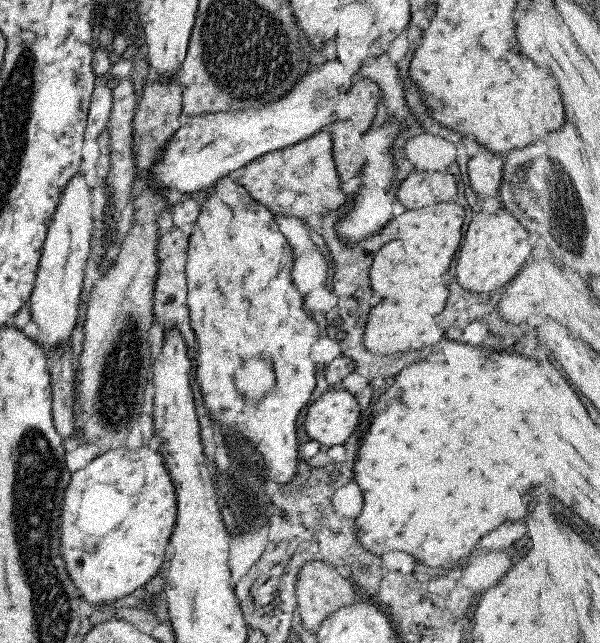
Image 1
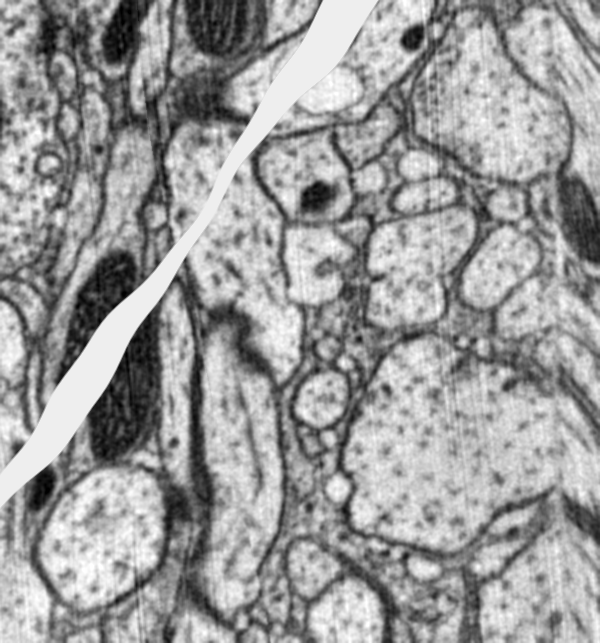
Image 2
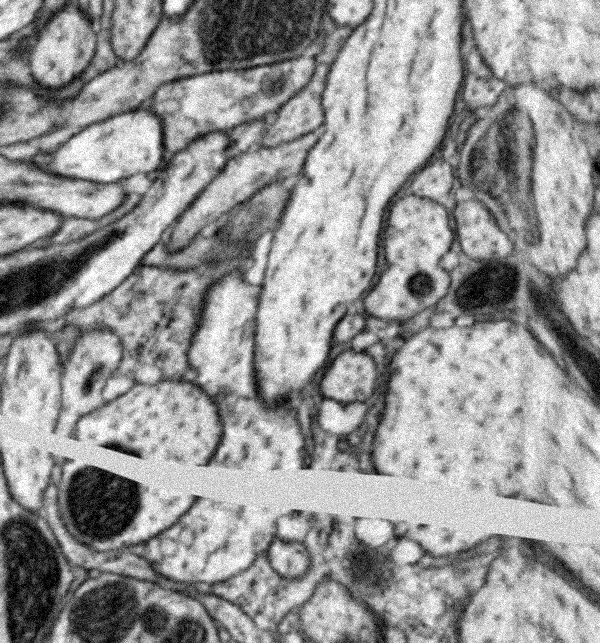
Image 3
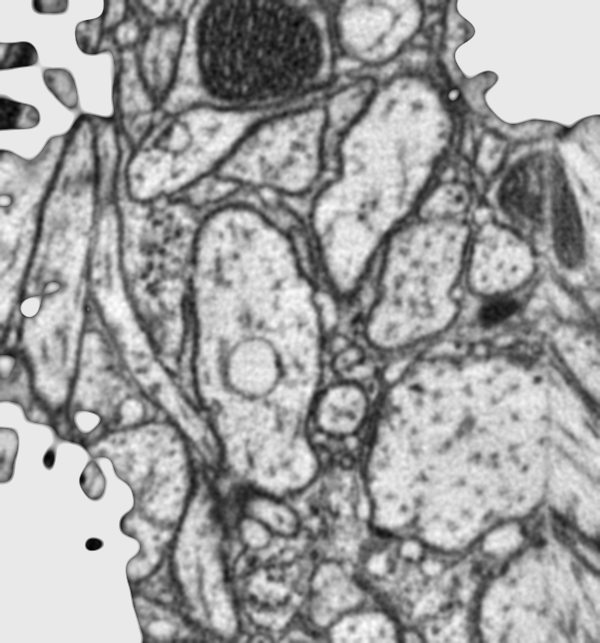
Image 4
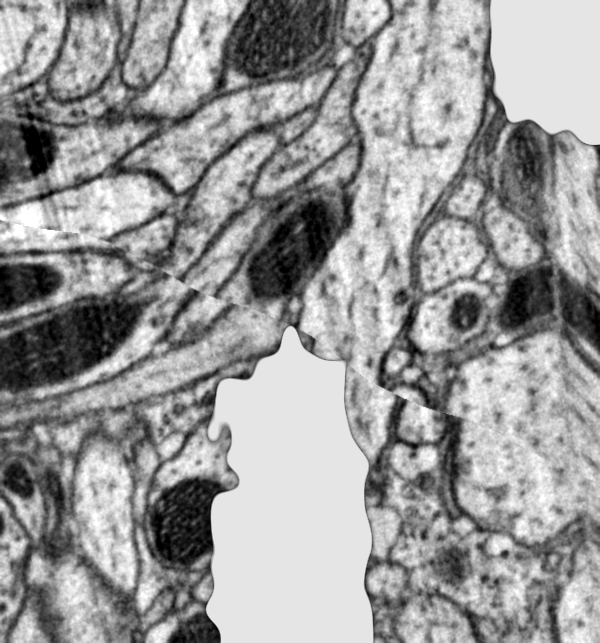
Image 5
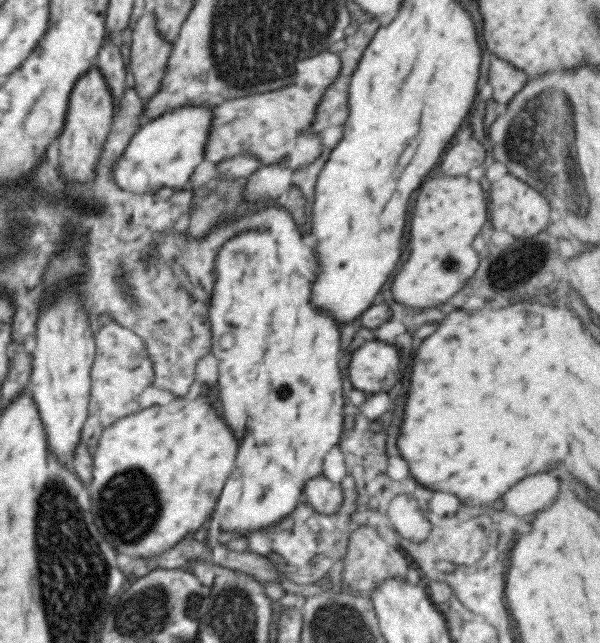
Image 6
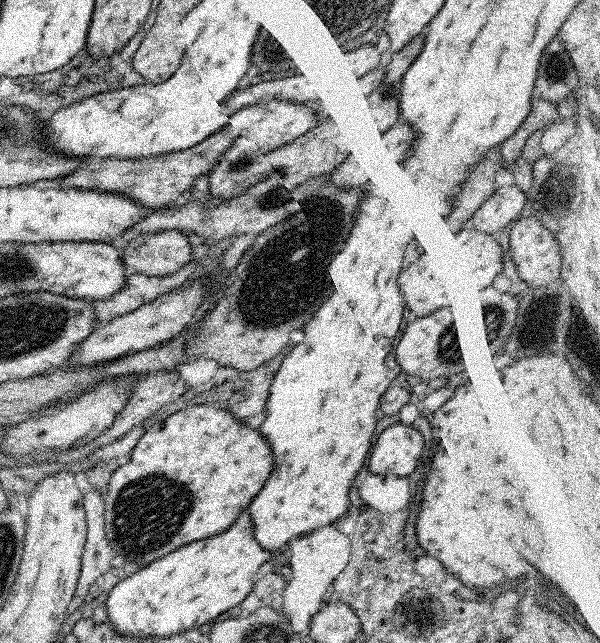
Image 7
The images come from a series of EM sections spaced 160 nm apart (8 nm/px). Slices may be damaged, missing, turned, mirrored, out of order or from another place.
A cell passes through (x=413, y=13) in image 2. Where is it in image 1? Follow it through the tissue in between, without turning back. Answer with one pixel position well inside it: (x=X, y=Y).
(x=367, y=14)

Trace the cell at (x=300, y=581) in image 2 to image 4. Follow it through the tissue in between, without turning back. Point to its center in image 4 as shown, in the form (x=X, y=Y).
(x=332, y=593)

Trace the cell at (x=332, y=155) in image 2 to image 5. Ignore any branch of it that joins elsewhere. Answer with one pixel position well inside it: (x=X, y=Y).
(x=179, y=157)

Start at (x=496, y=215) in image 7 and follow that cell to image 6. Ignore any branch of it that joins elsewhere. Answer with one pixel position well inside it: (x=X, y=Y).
(x=467, y=154)

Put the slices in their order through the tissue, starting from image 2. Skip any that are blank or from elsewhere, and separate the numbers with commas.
2, 1, 4, 6, 3, 5, 7

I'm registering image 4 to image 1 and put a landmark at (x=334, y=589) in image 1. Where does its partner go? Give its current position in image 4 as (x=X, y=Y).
(x=330, y=577)

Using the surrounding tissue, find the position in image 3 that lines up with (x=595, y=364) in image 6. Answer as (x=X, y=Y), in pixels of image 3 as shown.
(x=553, y=387)

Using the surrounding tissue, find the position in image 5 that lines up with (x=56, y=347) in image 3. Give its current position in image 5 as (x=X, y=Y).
(x=113, y=397)

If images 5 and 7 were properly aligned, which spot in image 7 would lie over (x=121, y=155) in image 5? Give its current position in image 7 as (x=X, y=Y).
(x=130, y=158)

